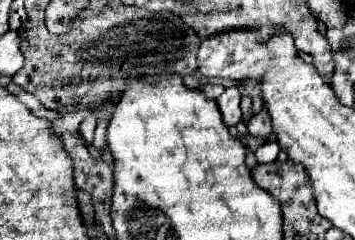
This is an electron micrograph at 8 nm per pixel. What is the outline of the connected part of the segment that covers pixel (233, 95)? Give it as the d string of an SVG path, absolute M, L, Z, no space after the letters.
M230 86L224 90L224 94L216 100L220 112L222 112L222 118L224 118L224 124L226 126L236 126L240 120L242 120L242 110L240 110L240 92L236 86Z

